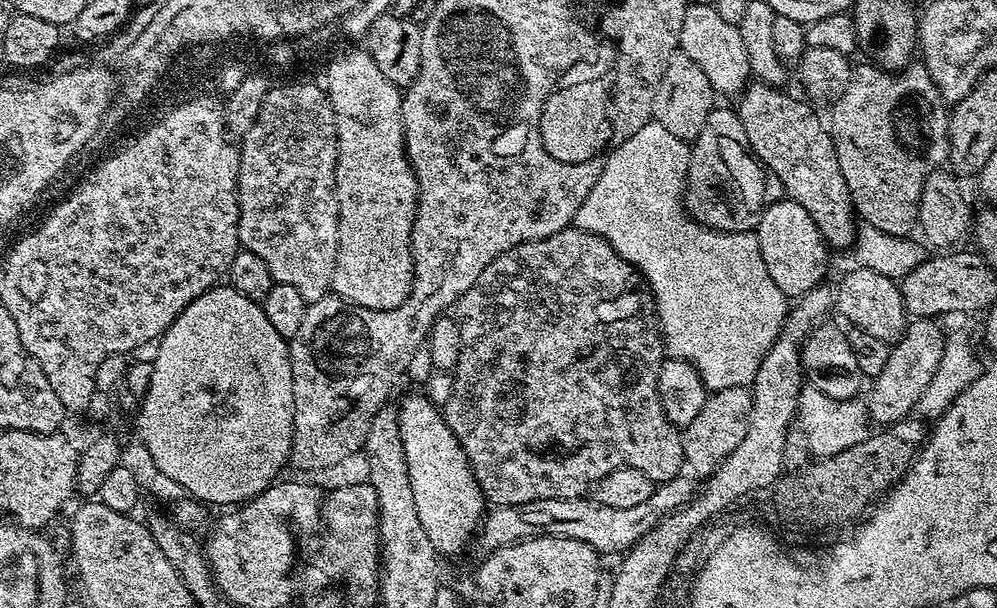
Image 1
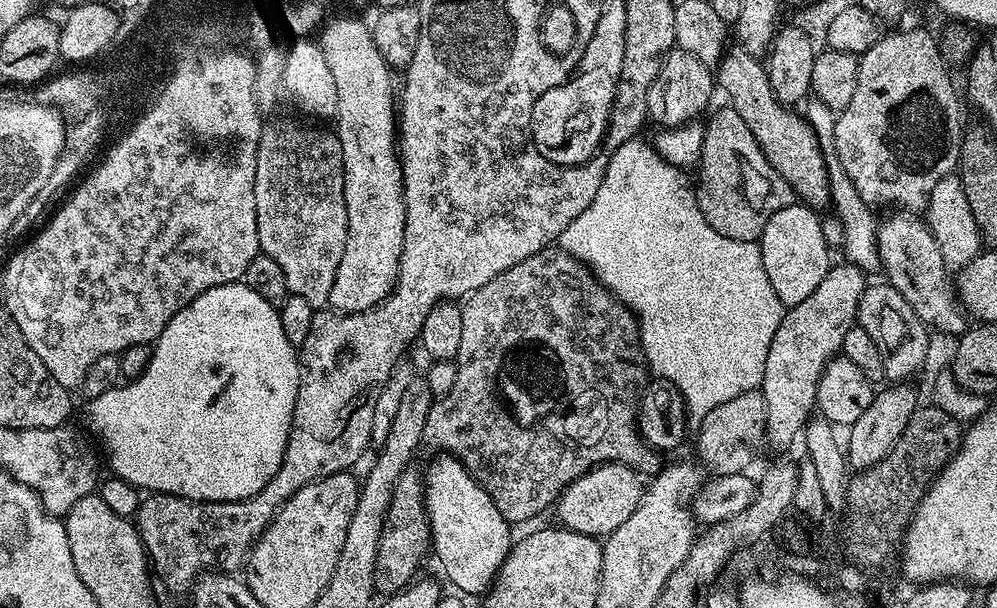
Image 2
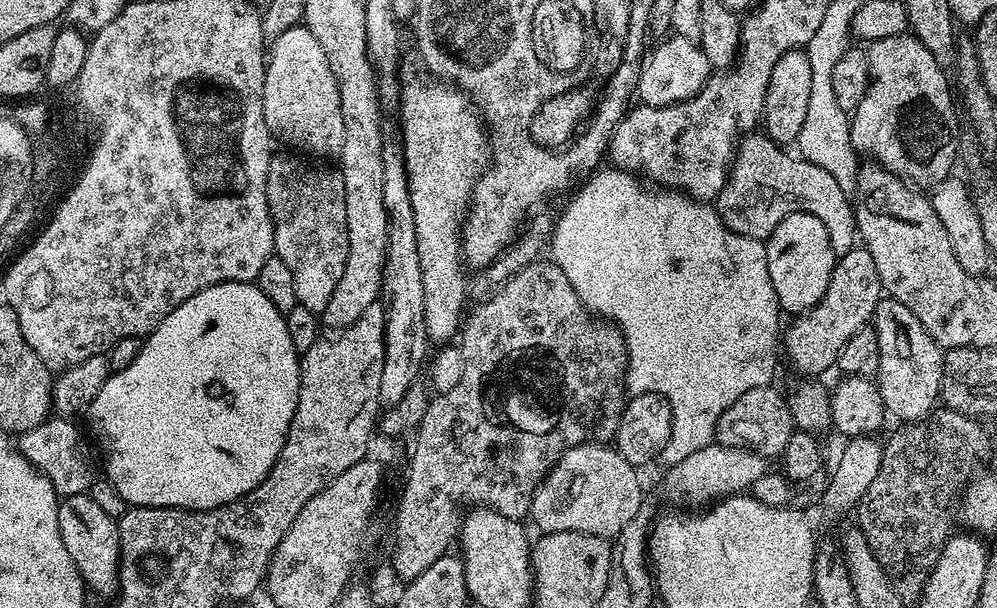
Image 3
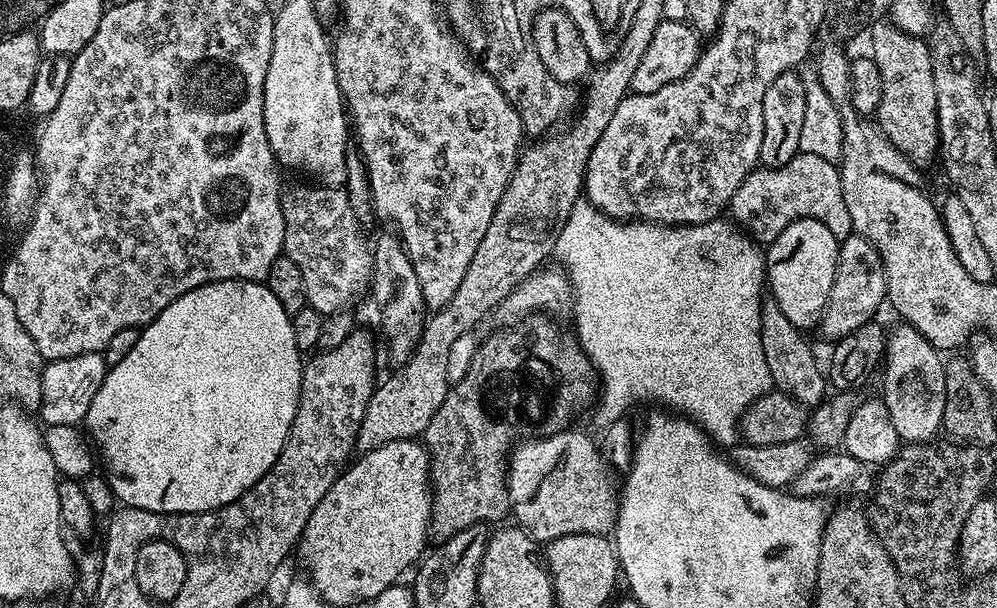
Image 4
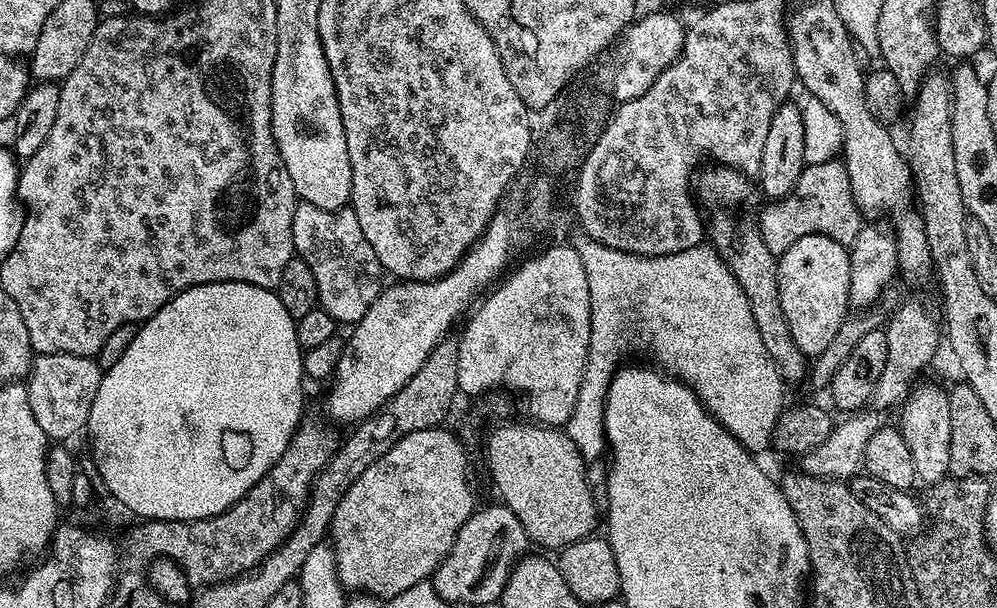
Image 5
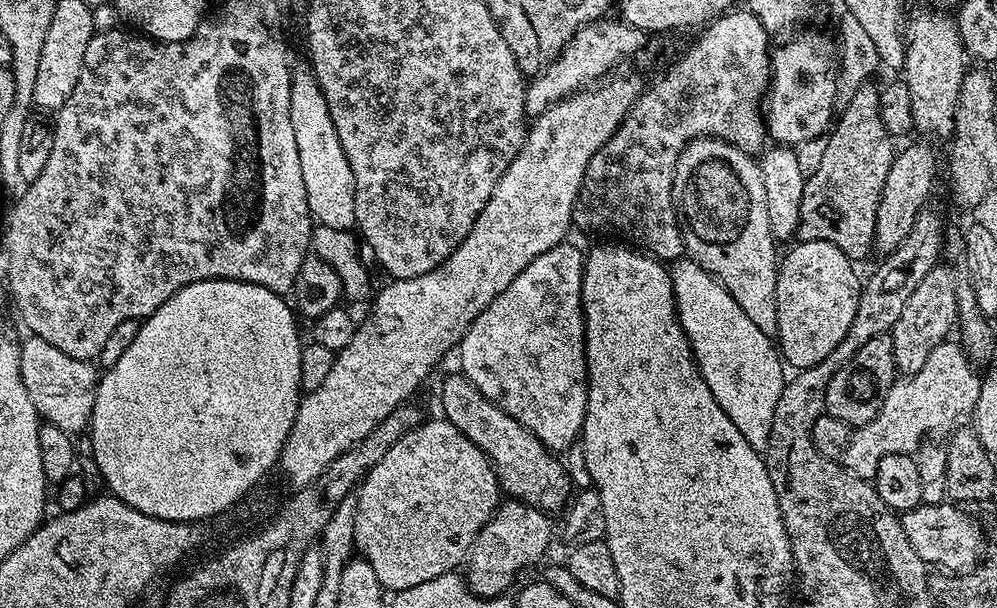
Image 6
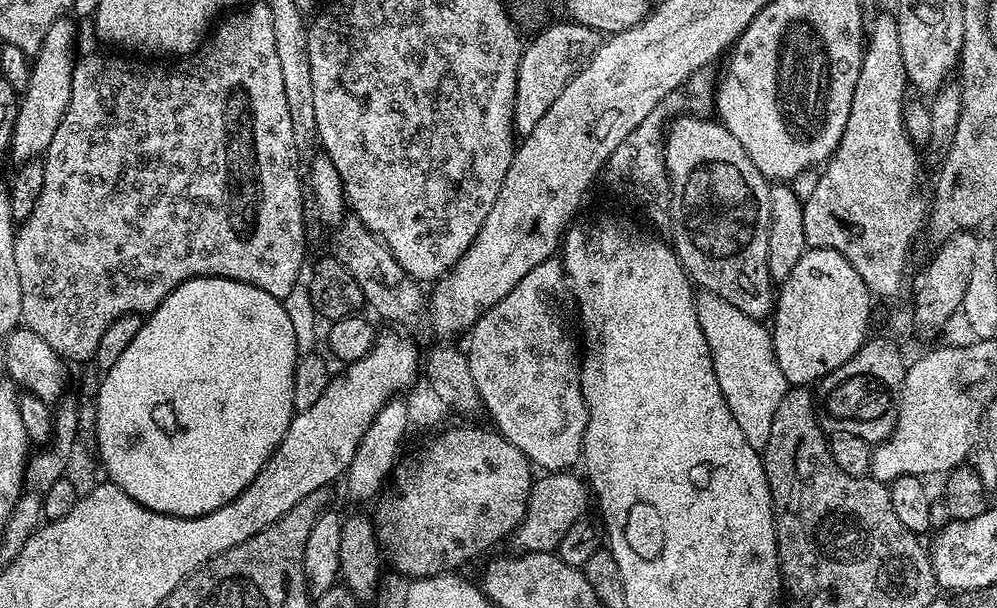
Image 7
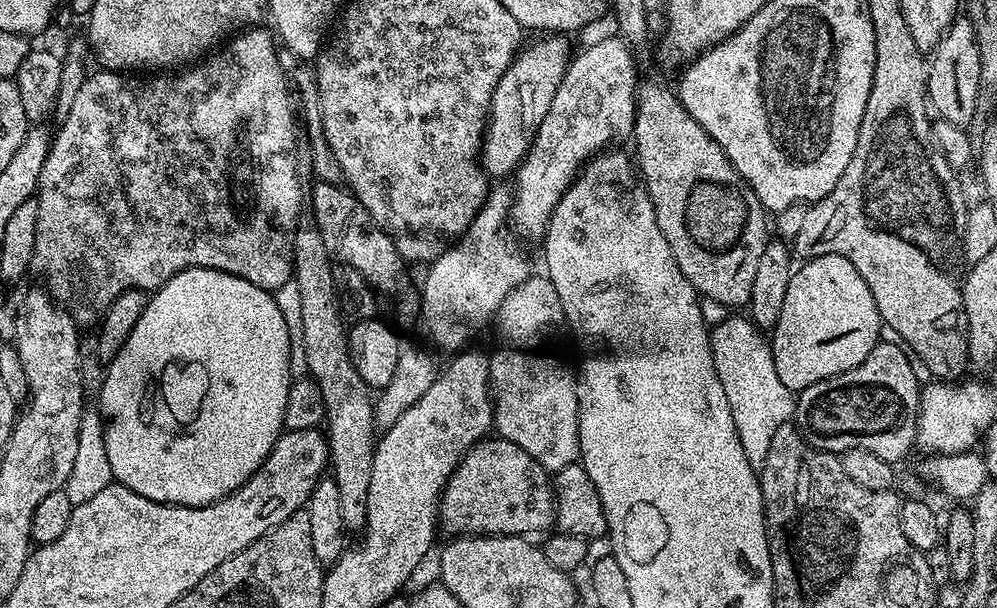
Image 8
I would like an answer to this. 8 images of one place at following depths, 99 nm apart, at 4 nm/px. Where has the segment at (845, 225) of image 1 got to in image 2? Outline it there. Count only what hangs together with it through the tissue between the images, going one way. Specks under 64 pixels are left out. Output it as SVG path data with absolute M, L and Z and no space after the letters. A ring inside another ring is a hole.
M732 46L729 52L727 49L721 55L720 63L715 65L714 80L719 91L721 88L728 95L727 103L734 110L738 110L742 122L746 122L746 127L750 129L750 134L754 134L770 166L774 166L774 170L778 170L778 174L786 178L793 193L813 210L828 208L831 198L830 186L827 164L819 140L799 111L796 113L789 105L774 98L774 90L770 90L767 67L745 48Z

